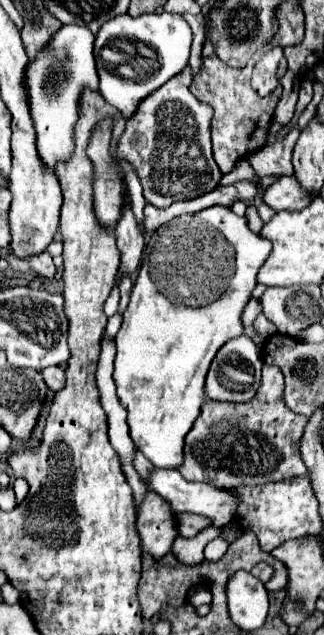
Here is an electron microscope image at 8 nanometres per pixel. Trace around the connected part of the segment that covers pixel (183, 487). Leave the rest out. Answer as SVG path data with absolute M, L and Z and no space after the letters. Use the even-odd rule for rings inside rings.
M152 469L150 479L146 481L146 487L154 493L158 493L174 513L196 513L202 517L208 517L212 521L212 527L222 527L232 523L232 511L236 511L236 499L228 495L228 491L218 489L208 483L190 483L186 481L178 469Z

